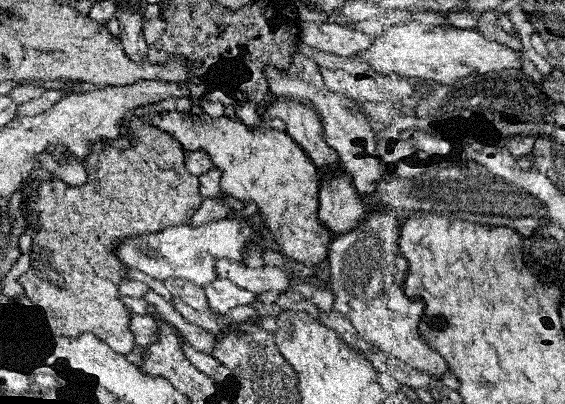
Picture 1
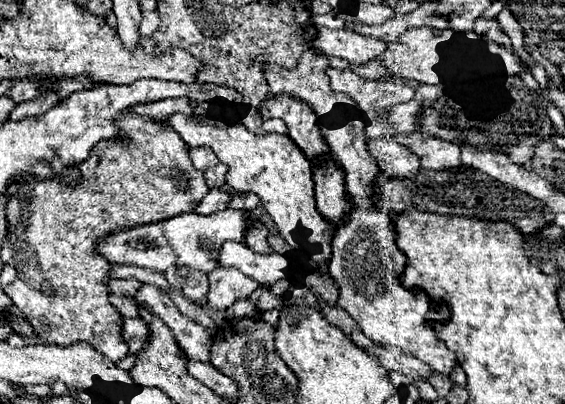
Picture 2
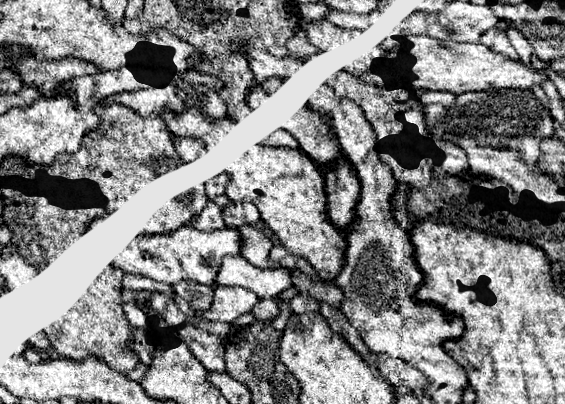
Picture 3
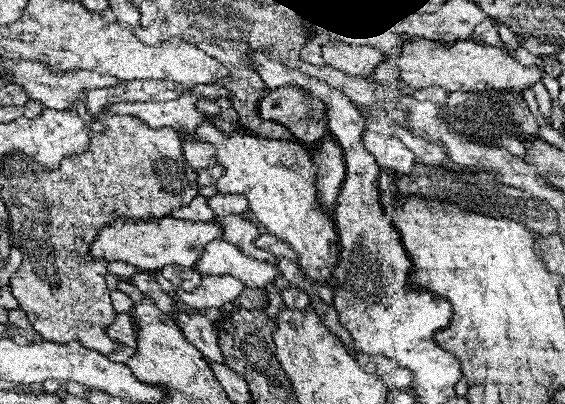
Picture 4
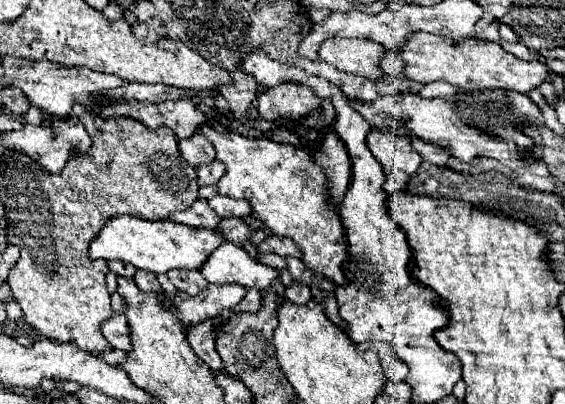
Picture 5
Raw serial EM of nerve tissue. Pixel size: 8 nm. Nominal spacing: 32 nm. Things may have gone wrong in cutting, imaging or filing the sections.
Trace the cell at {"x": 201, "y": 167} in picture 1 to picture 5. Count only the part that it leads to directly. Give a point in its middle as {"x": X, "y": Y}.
{"x": 198, "y": 152}

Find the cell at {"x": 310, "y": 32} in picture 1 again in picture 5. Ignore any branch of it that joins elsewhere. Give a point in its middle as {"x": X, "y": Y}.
{"x": 361, "y": 57}

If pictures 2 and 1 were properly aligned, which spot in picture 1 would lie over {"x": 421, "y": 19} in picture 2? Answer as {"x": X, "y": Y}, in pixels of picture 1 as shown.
{"x": 412, "y": 16}

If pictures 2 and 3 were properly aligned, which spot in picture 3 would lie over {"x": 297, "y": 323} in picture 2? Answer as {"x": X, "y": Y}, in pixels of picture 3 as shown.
{"x": 301, "y": 331}

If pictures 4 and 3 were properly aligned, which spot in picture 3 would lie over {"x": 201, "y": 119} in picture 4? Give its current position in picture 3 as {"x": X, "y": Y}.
{"x": 187, "y": 108}

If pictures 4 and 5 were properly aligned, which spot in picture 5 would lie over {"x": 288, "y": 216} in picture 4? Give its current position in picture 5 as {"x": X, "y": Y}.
{"x": 294, "y": 219}

